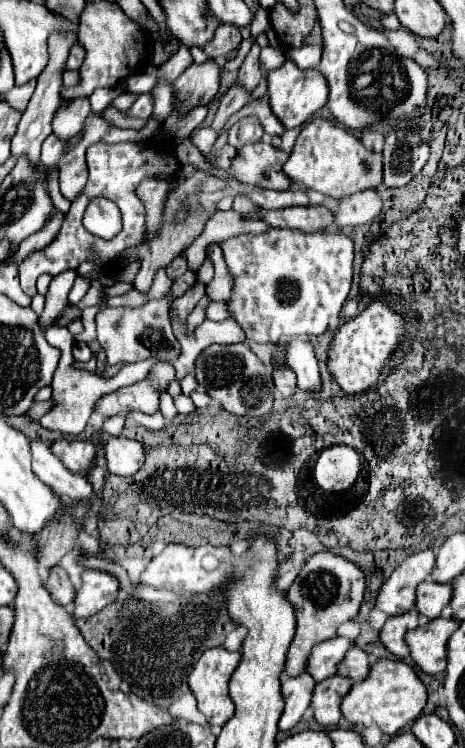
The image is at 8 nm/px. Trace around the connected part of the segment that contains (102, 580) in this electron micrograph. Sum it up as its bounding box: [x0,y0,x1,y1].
[75,569,119,617]

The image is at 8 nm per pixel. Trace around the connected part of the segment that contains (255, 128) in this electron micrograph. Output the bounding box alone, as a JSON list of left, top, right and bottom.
[227,117,263,149]

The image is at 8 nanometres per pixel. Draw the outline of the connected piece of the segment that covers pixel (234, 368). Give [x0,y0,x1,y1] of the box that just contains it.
[195,343,297,417]

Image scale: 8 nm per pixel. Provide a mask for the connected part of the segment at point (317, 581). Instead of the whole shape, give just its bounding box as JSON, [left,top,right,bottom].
[283,551,365,677]

